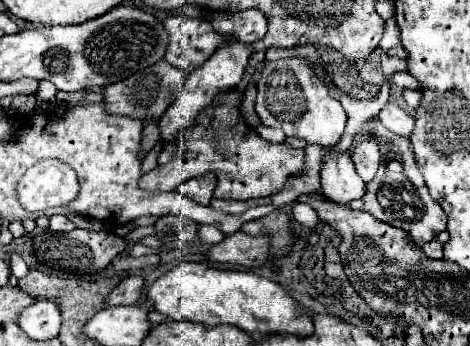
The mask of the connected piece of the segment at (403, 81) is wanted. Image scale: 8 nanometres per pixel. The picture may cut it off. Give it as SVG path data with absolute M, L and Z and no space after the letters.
M400 72L400 74L396 74L396 76L392 78L392 82L398 84L398 86L403 89L421 90L418 81L408 72Z

